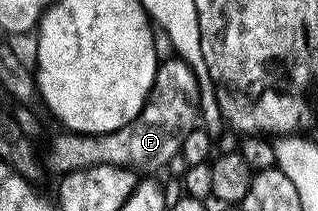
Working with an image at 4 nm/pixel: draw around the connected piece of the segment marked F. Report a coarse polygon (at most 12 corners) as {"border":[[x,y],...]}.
{"border":[[169,56],[131,125],[61,132],[61,176],[163,169],[198,125],[194,67]]}

